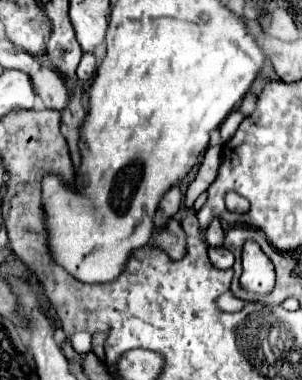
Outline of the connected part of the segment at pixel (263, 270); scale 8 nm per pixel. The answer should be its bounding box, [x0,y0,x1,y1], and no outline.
[241,241,275,295]

